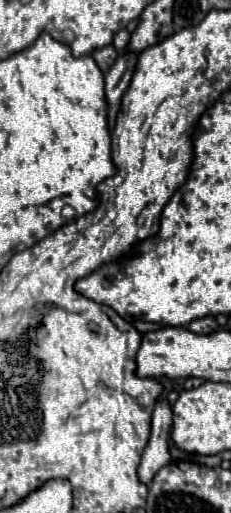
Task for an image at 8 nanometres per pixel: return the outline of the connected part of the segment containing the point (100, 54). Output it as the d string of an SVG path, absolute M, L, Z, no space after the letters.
M104 46L104 48L94 50L90 56L96 60L98 68L100 68L102 72L106 72L106 70L110 70L110 66L114 64L114 58L118 58L118 52L114 50L114 46Z

